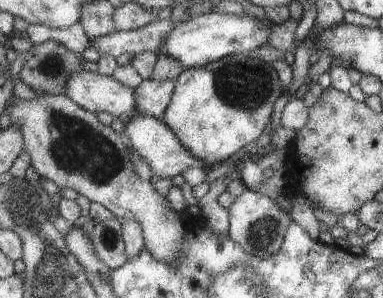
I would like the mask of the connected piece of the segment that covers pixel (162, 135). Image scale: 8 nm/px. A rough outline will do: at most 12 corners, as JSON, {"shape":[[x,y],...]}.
{"shape":[[137,114],[122,136],[151,180],[203,166],[160,118]]}

